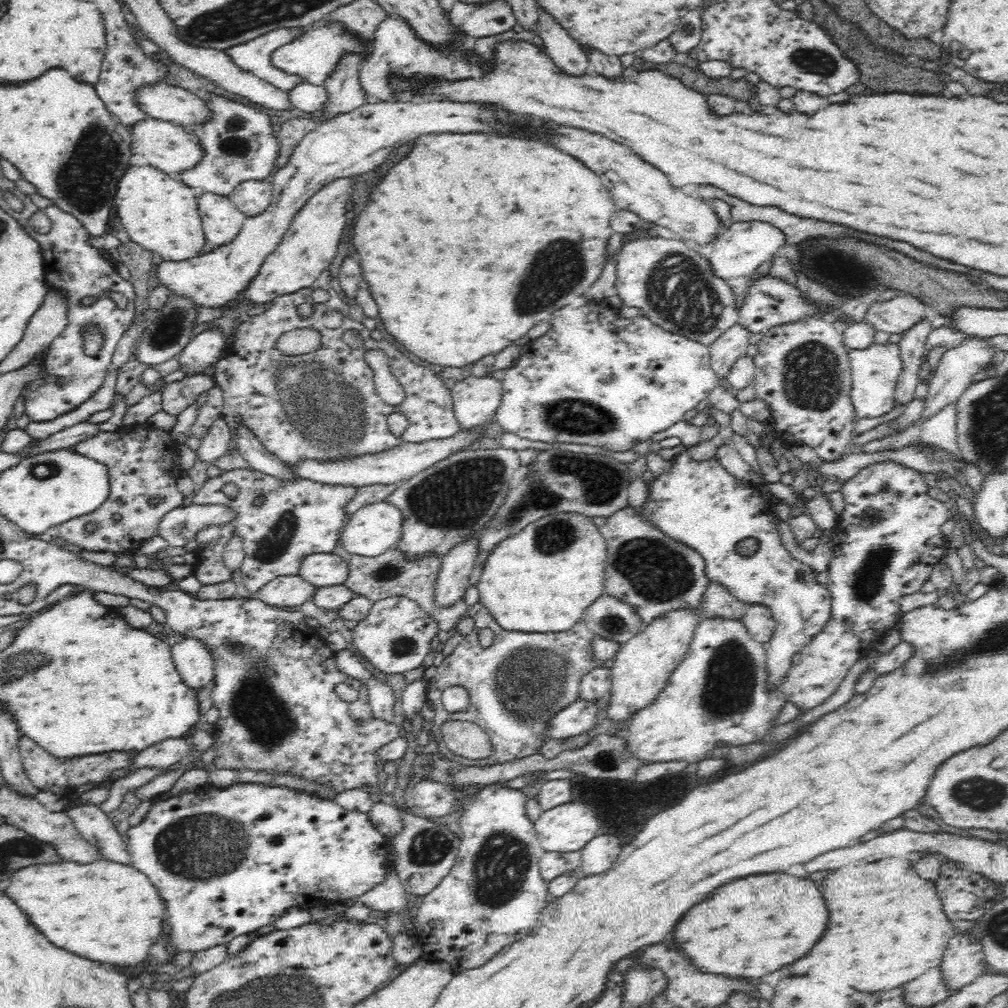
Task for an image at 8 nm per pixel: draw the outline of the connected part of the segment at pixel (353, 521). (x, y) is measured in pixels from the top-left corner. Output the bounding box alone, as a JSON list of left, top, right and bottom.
[342,501,404,556]

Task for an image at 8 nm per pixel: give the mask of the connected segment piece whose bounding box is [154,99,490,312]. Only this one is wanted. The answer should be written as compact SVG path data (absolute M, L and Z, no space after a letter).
M390 99L366 103L350 112L330 116L302 138L286 165L272 176L273 199L266 212L247 217L238 238L226 246L198 258L157 264L154 271L159 285L164 286L172 298L186 300L194 308L236 312L252 282L260 274L264 261L288 234L296 214L325 184L340 177L378 168L390 156L390 152L422 134L488 130L482 126L482 118L490 118L490 112L480 110L476 104L452 104L438 100L414 104L390 102Z

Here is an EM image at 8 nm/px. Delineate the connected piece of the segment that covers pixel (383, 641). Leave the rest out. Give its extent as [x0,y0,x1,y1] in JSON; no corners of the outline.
[352,596,437,674]

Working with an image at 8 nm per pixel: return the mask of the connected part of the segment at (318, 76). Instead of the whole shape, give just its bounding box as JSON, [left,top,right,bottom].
[270,19,376,86]

